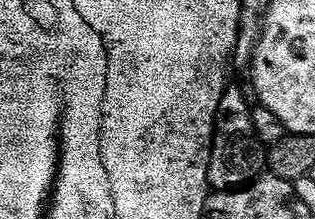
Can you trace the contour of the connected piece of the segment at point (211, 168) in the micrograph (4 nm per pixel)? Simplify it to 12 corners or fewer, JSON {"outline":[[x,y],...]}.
{"outline":[[235,84],[215,113],[208,180],[238,190],[265,170],[265,142]]}

